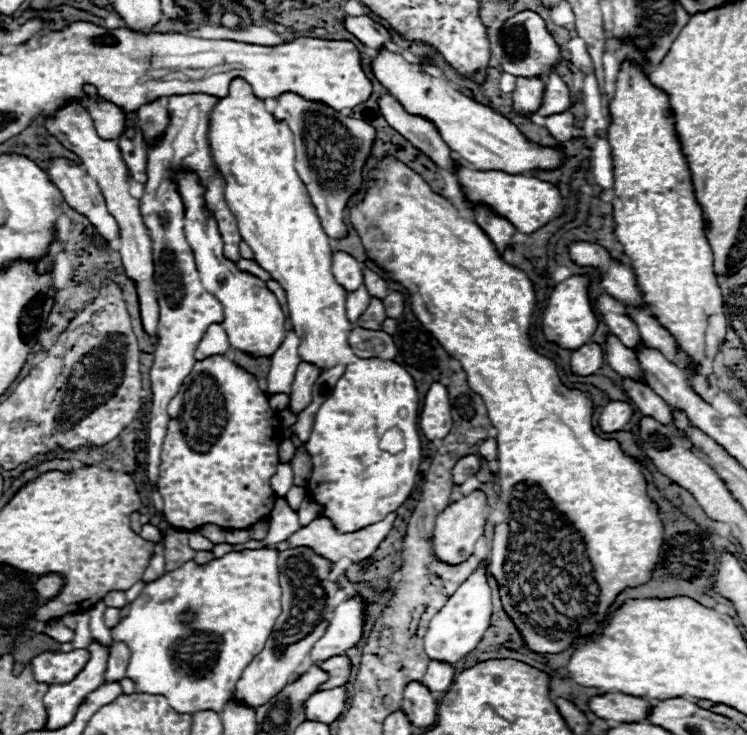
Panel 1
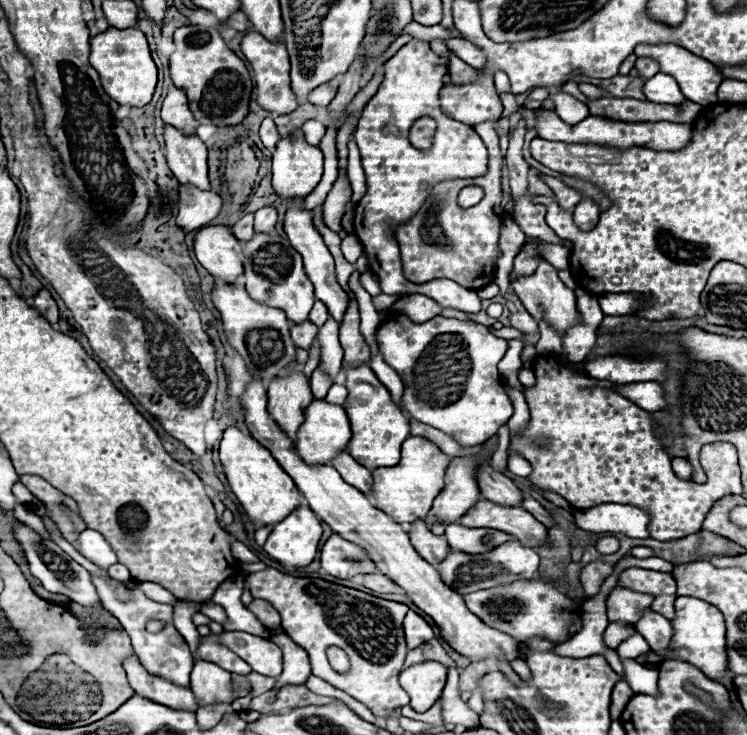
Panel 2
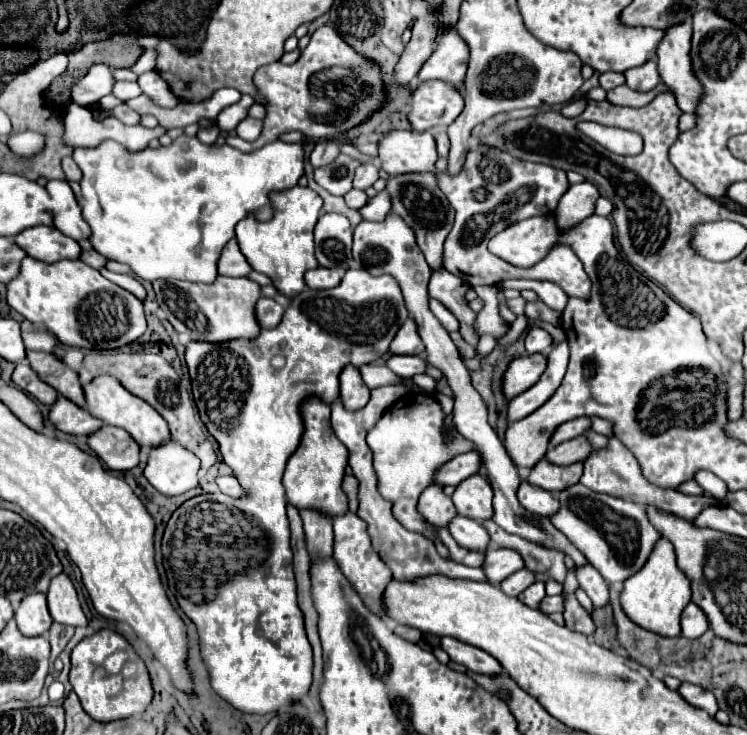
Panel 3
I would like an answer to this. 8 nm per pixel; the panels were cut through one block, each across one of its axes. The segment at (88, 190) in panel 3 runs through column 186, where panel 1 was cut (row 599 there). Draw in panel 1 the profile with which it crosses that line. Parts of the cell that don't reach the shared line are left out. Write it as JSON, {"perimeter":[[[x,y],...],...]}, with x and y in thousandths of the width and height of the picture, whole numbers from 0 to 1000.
{"perimeter":[[[348,746],[348,748],[321,748],[321,751],[305,751],[297,759],[286,759],[278,767],[262,767],[260,762],[244,767],[241,773],[222,778],[217,786],[212,786],[203,795],[195,795],[190,808],[174,822],[174,833],[171,838],[150,854],[150,871],[153,873],[166,873],[174,882],[174,903],[169,912],[169,922],[174,922],[179,928],[182,941],[190,944],[214,944],[222,947],[225,958],[238,966],[238,969],[268,969],[268,966],[286,966],[286,969],[297,969],[300,961],[305,958],[308,944],[316,936],[316,928],[321,925],[321,917],[327,914],[327,909],[335,903],[335,898],[351,887],[356,871],[361,868],[361,860],[367,854],[369,841],[375,838],[375,811],[378,811],[378,800],[375,800],[375,789],[372,789],[372,748],[369,746]]]}

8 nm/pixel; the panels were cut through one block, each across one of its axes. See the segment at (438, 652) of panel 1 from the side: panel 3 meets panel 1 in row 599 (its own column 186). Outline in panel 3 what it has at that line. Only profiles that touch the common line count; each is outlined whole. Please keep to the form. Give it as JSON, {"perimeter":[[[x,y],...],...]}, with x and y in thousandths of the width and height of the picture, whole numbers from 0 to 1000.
{"perimeter":[[[222,601],[201,612],[193,637],[195,653],[222,675],[238,675],[265,661],[268,626],[236,601]]]}

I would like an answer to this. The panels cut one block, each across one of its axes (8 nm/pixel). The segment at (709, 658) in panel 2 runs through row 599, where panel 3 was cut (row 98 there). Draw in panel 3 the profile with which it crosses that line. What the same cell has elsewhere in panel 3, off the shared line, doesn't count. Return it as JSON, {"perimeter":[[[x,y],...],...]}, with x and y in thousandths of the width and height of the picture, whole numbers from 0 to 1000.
{"perimeter":[[[910,30],[908,35],[889,41],[889,52],[878,65],[884,106],[902,122],[908,147],[921,155],[929,152],[937,133],[937,114],[926,106],[926,84],[921,79],[924,49],[926,35],[921,30]]]}

